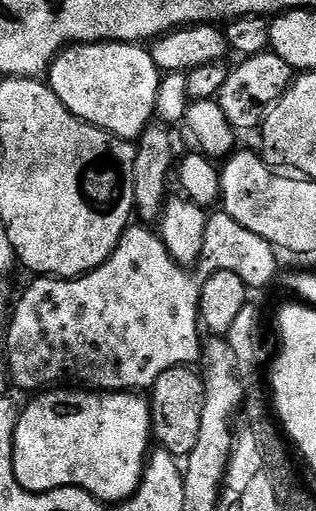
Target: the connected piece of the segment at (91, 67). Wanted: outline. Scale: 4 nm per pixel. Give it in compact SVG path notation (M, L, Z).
M103 42L100 44L71 44L54 57L48 69L48 83L52 91L64 102L66 109L85 124L101 128L119 141L137 141L156 116L156 98L160 71L151 53L142 44Z

